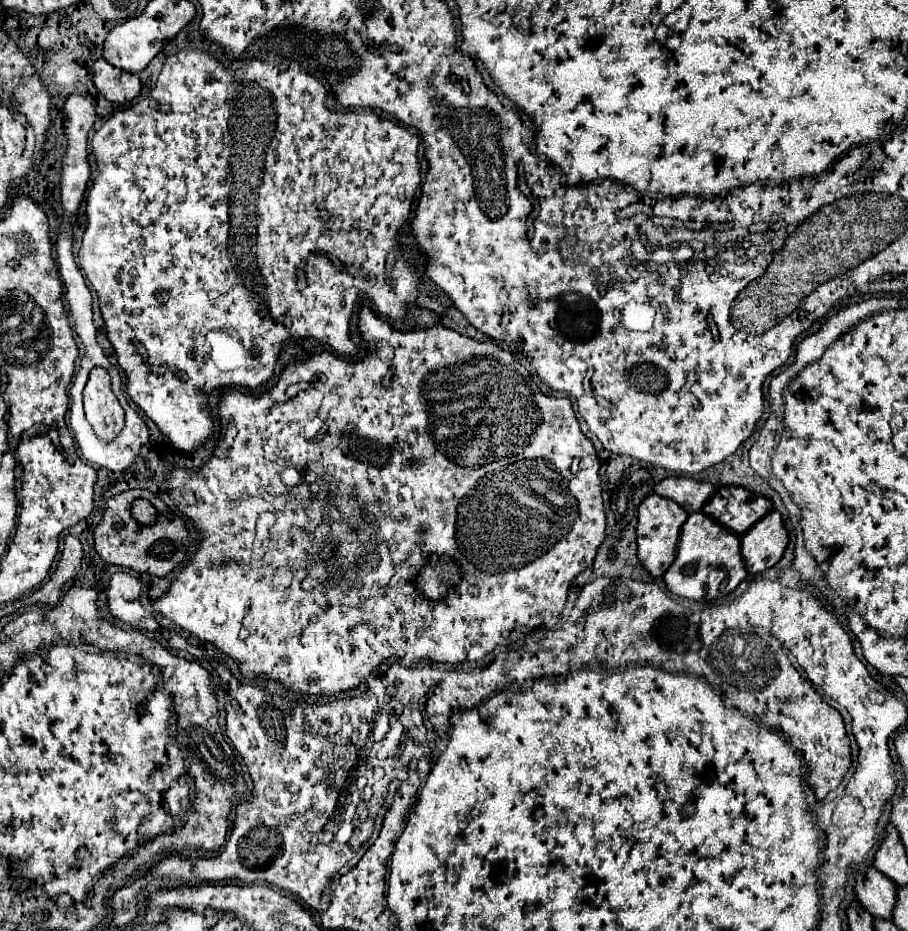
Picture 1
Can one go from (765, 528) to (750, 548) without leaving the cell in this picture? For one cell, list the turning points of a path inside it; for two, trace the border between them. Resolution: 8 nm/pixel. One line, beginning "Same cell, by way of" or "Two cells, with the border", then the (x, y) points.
Same cell, by way of (753, 535)

